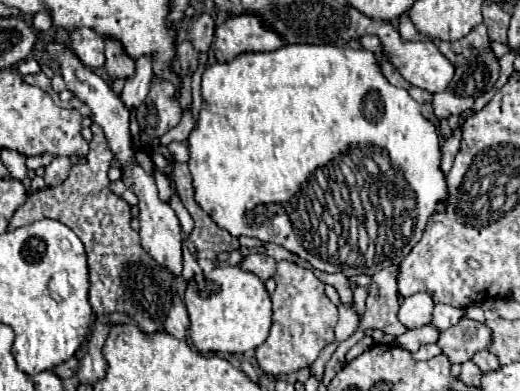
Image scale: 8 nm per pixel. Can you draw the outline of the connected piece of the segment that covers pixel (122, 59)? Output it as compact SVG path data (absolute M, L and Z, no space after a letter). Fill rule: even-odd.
M105 38L105 68L111 78L129 78L135 70L135 60L123 50L121 42L115 38Z

